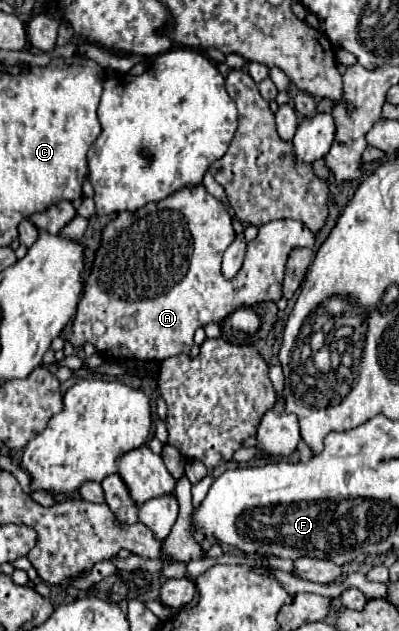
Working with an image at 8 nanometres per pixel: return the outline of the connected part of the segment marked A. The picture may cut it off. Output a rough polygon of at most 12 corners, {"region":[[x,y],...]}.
{"region":[[202,183],[120,213],[68,339],[164,361],[282,297],[294,219],[224,279],[230,209]]}

